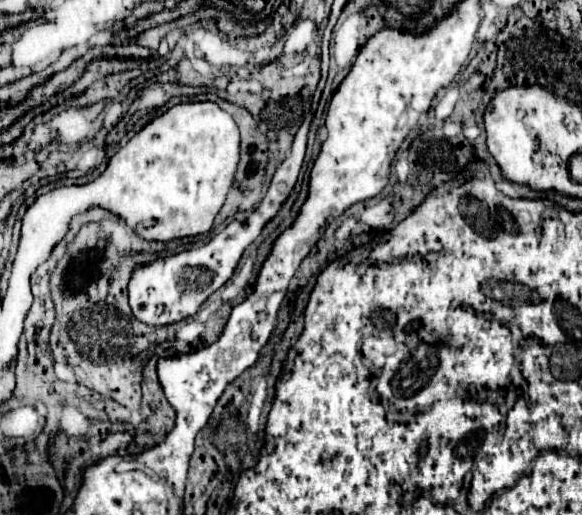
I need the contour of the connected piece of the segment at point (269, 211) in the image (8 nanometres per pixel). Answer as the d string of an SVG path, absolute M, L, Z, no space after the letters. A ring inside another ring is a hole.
M303 120L300 129L294 135L290 155L276 169L266 197L260 201L260 205L250 213L246 221L232 221L226 229L214 235L204 247L188 249L170 257L160 257L160 259L154 259L152 263L138 265L132 271L132 277L128 283L128 297L130 297L130 307L136 319L148 325L168 325L168 323L180 321L188 315L194 315L198 307L206 301L206 297L230 279L244 249L260 235L262 227L276 215L280 205L286 201L286 197L294 189L296 177L300 173L304 153L306 153L310 123L311 121Z

